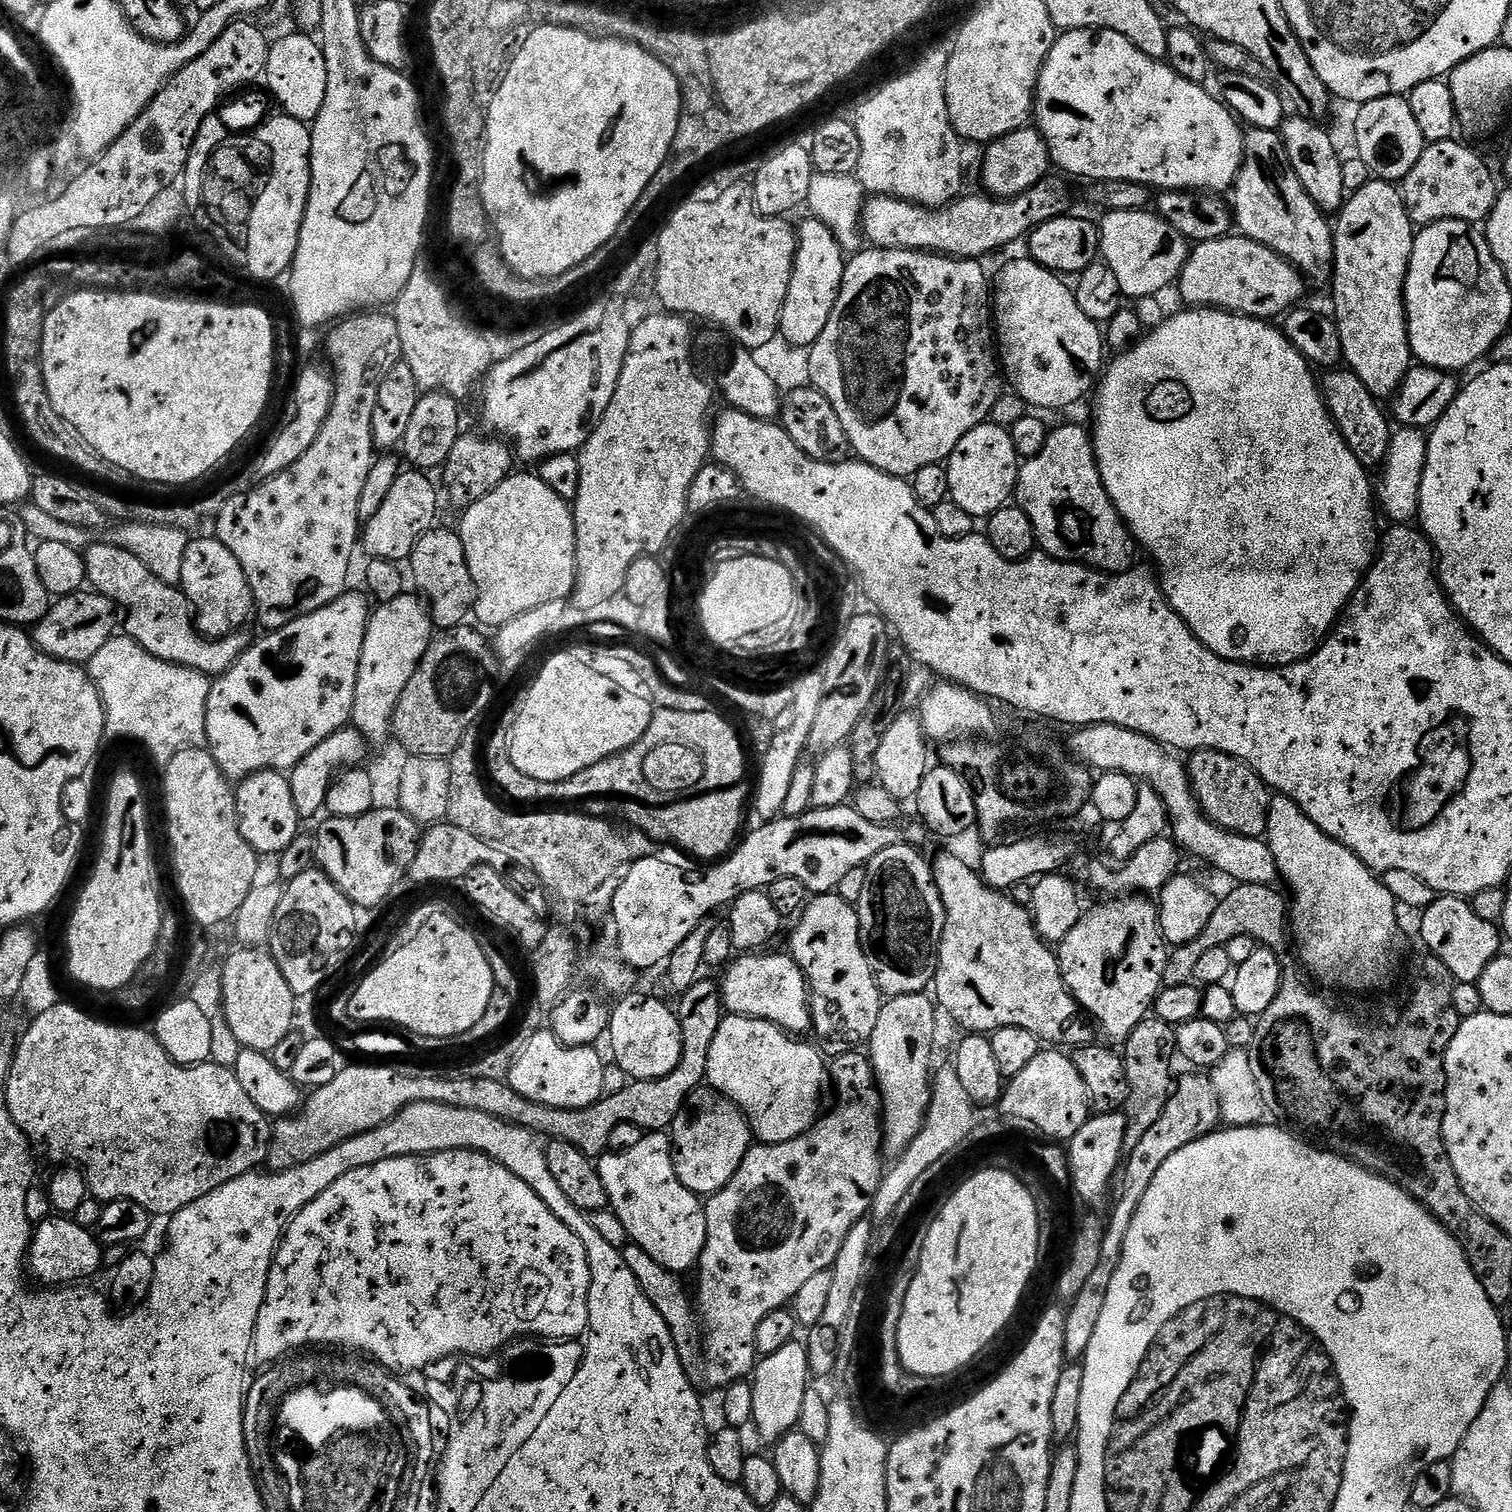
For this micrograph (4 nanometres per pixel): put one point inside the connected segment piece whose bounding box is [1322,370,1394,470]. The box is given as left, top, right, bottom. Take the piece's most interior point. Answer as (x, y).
(1357, 413)

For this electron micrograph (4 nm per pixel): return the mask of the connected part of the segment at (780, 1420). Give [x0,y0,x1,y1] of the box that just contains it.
[750,1342,810,1446]

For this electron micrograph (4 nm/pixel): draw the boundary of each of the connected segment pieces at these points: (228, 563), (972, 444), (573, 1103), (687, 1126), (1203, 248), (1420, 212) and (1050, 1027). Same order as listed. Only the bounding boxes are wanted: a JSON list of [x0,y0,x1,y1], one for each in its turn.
[[179,538,253,638],[946,422,1022,518],[506,1030,605,1108],[670,1086,754,1198],[1178,234,1305,321],[1402,138,1498,226],[931,852,1094,1050]]

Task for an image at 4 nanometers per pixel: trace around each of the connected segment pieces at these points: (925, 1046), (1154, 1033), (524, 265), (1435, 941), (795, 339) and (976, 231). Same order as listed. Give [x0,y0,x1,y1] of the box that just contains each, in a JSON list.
[[870,992,937,1157],[1122,1018,1178,1153],[478,24,684,281],[1421,896,1502,984],[779,219,846,349],[860,178,1073,260]]

